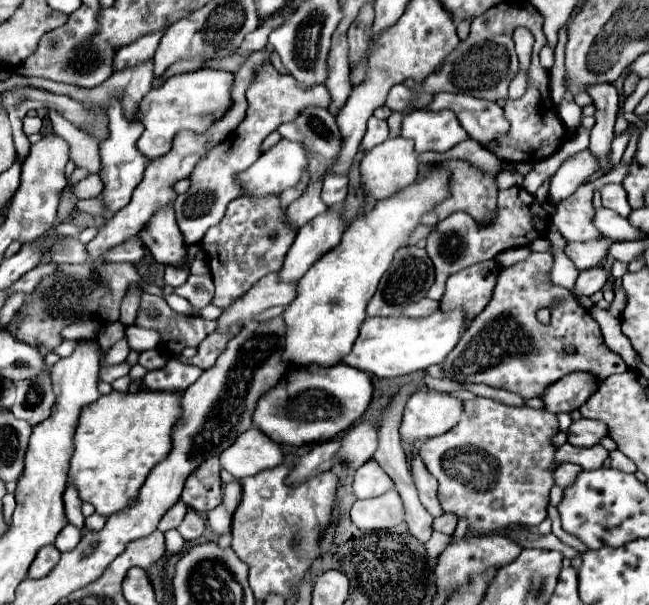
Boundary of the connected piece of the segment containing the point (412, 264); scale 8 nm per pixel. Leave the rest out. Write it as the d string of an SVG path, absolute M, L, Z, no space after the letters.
M404 247L396 253L394 263L390 265L390 269L384 273L384 277L380 279L378 291L374 293L372 301L368 303L368 317L400 317L402 309L406 305L412 305L416 301L420 301L422 297L426 297L430 285L434 283L434 265L430 261L430 257L426 255L424 249L416 249L416 247Z

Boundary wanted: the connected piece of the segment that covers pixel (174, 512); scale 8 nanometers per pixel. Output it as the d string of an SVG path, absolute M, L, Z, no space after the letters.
M178 501L178 503L176 503L176 505L162 517L158 529L160 529L162 533L164 533L164 531L170 531L170 529L176 529L176 527L182 523L186 511L188 511L188 507L186 507L182 501Z

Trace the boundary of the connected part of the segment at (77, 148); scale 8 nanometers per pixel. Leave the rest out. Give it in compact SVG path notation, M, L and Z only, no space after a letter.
M52 109L48 111L48 117L52 121L54 133L70 145L70 159L78 167L86 167L90 173L100 171L100 157L98 157L98 139L82 133L76 129L70 121L66 121L60 113L54 113Z

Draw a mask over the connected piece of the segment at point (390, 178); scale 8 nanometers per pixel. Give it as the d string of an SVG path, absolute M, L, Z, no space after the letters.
M386 139L384 143L376 145L374 149L370 149L362 163L360 163L360 173L362 173L362 187L364 191L374 197L374 199L384 199L388 195L392 195L396 189L410 185L416 175L418 175L418 159L414 153L414 143L410 139Z

